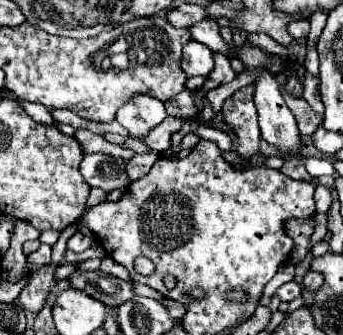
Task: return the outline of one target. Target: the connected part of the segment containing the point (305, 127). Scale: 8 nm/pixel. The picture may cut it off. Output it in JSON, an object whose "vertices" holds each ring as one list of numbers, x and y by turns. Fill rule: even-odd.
{"vertices":[[280,74,278,76,278,80,280,80,280,84,282,84,282,94,284,94,284,100,286,100,286,104,288,104,288,108,292,110,292,114,296,116,296,120,298,120,298,126,300,126,300,134,304,134,304,136,310,136,310,134,314,134,314,130,320,126,320,122,322,122,322,118,308,106,308,102,306,100,296,100,296,98,292,98,290,94,286,94,286,88,284,88,284,76]]}

